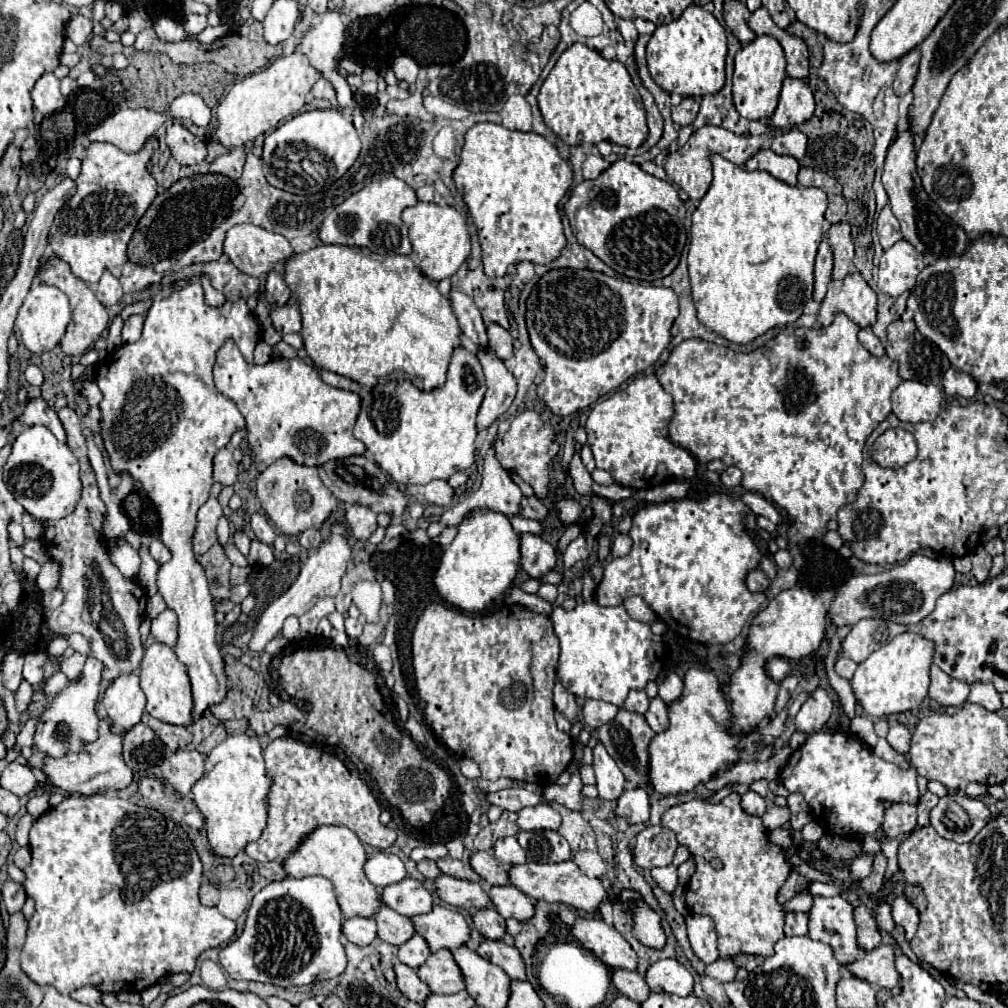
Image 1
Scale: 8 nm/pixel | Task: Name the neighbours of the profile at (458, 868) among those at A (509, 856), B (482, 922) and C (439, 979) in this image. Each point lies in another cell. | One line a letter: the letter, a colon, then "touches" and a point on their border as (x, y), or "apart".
A: apart
B: apart
C: apart

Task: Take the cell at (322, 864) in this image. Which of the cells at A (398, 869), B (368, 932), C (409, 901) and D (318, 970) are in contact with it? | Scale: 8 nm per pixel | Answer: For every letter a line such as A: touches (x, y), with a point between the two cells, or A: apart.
A: touches (367, 876)
B: touches (359, 916)
C: touches (380, 898)
D: touches (330, 881)

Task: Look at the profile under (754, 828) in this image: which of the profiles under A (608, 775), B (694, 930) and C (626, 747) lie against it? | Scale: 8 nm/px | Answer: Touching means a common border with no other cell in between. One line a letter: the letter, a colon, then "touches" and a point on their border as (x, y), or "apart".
A: apart
B: touches (713, 924)
C: apart

